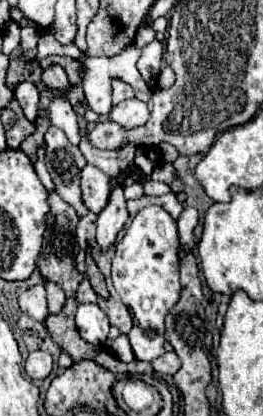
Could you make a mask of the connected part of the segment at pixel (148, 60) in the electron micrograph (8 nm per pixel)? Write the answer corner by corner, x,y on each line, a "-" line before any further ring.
152,40
150,44
146,44
142,48
142,56
138,60
138,70
142,74
142,78
146,80
146,84
156,90
158,86
158,72
160,72
160,64
162,64
162,44
158,40

